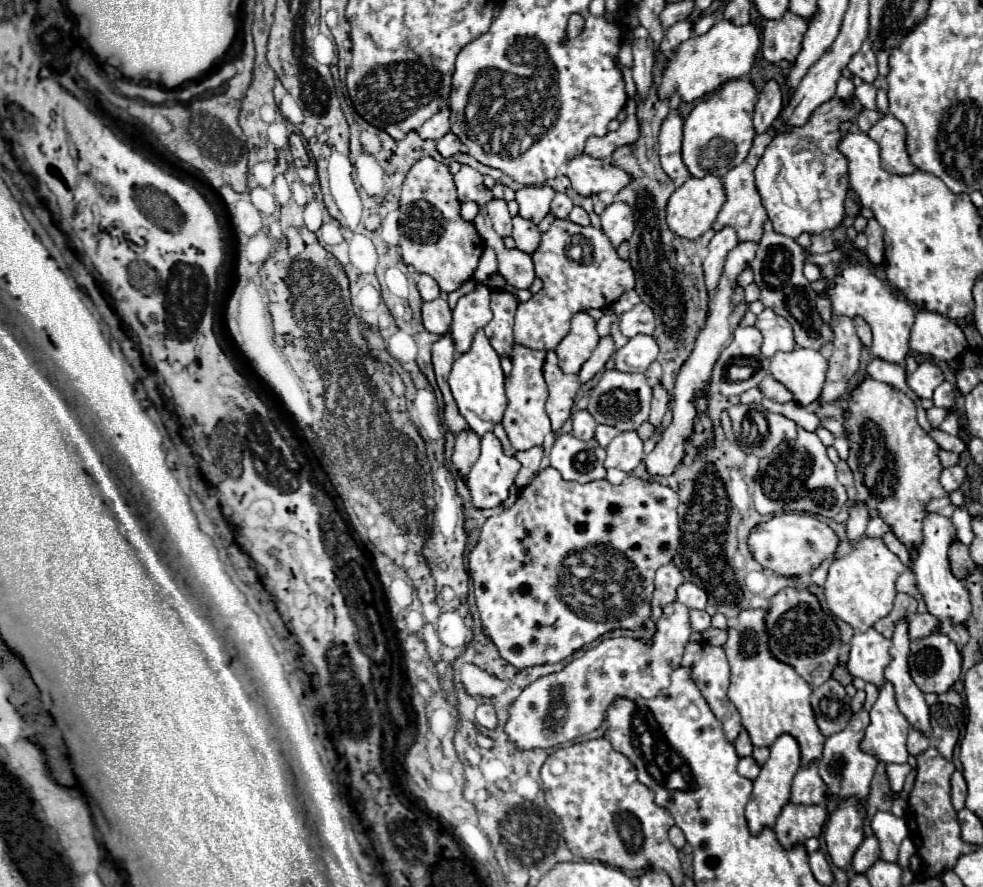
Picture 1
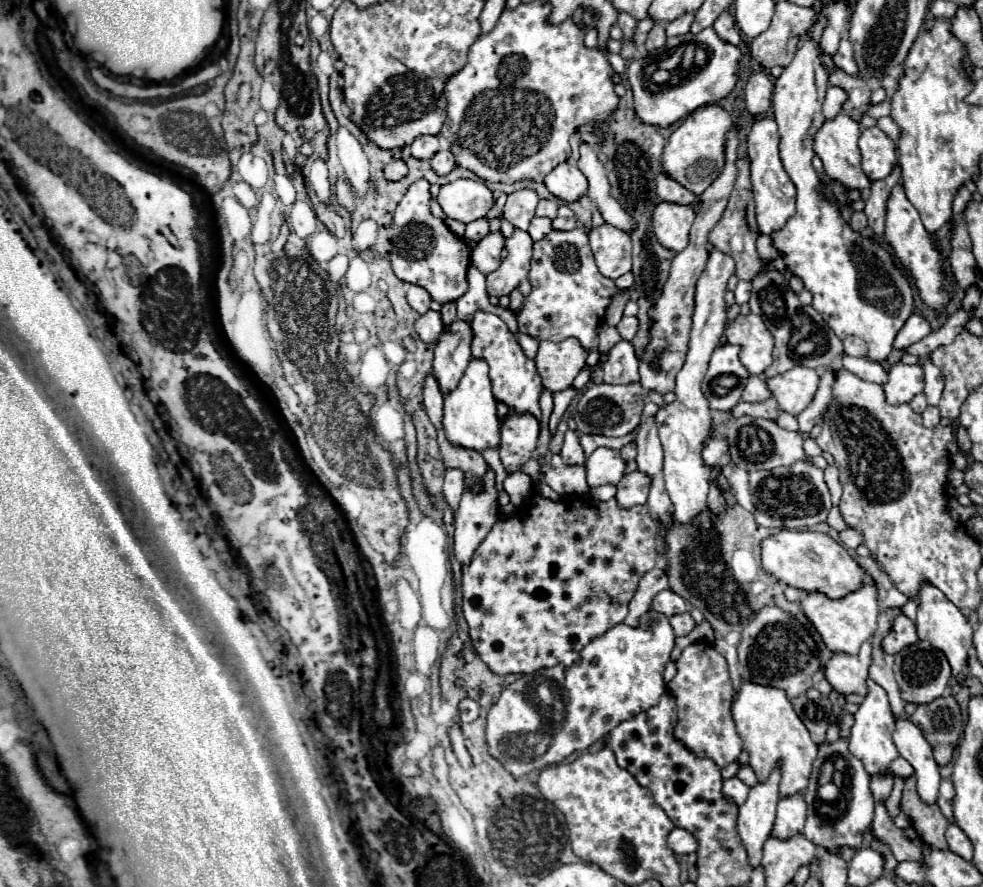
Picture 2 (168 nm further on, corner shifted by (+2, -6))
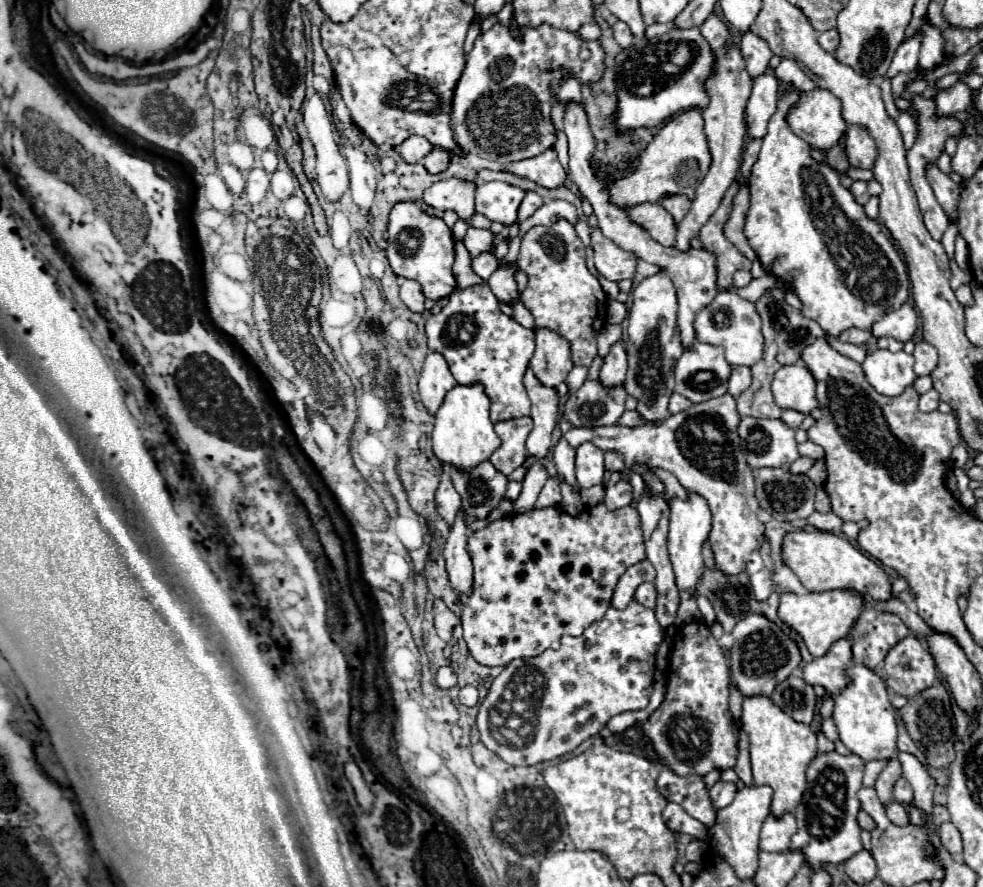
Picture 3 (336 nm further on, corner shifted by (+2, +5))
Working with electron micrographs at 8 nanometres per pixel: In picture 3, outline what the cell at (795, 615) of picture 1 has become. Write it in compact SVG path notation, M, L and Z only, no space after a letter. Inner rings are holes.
M750 614L744 620L740 620L734 626L732 636L734 646L730 650L730 670L734 684L744 696L748 694L770 696L776 690L776 686L784 682L802 662L798 644L764 614Z

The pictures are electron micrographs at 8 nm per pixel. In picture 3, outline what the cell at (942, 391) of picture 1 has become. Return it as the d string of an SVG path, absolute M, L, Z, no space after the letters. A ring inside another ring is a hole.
M918 342L916 344L914 358L916 358L914 372L918 376L930 376L932 370L938 366L938 350L928 342Z

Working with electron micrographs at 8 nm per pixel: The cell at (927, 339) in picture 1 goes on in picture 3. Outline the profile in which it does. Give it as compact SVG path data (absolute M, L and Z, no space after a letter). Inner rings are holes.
M904 304L900 310L888 312L880 322L872 326L872 334L876 338L890 336L896 340L910 340L918 328L918 314L912 304Z

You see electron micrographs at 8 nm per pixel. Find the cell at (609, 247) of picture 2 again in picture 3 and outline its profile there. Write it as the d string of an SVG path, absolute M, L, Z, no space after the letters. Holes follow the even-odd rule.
M600 228L592 232L592 248L594 248L594 264L604 278L618 282L634 276L636 256L628 254L626 250L620 250L620 246L608 240Z

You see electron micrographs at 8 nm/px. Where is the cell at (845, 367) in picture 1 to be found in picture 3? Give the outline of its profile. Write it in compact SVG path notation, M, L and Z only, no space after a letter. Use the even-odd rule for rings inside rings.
M784 410L782 412L782 416L780 416L788 426L792 426L794 430L802 424L802 420L806 418L806 414L802 414L802 412L798 412L798 410Z

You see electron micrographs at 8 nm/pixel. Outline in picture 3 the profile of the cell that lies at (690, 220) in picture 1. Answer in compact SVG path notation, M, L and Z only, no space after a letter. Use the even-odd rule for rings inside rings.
M644 202L640 206L634 206L628 214L634 222L644 226L650 232L650 236L662 246L674 246L678 226L674 216L666 208L662 208L662 204Z

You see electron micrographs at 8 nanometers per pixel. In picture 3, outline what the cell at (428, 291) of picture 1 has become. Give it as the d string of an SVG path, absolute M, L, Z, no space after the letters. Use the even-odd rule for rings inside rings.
M400 280L400 298L412 312L424 312L424 294L422 286L416 280Z

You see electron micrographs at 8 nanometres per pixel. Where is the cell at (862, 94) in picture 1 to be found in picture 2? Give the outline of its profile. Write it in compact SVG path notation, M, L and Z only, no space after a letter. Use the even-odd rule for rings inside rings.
M888 117L878 119L878 127L880 127L892 141L898 141L898 137L900 137L900 127L898 127L894 121L890 121Z

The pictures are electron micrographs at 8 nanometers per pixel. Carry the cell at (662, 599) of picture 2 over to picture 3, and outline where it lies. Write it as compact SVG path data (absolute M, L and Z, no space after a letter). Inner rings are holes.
M652 582L640 584L634 598L636 598L642 606L646 606L646 608L656 608L656 586L654 586Z

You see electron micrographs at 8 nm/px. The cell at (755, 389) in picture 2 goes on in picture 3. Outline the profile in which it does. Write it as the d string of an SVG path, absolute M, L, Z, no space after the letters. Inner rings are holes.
M736 366L736 368L732 370L728 394L738 396L738 394L744 392L750 384L752 384L752 372L750 372L750 368L748 368L748 366Z

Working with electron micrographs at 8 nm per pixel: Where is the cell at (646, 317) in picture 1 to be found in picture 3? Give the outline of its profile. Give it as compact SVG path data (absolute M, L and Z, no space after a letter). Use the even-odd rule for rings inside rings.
M608 300L608 316L606 316L608 324L620 324L626 316L628 316L626 304L622 304L618 300Z

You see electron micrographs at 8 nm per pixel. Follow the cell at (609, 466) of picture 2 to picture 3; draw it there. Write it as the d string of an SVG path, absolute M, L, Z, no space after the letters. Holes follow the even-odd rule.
M586 442L576 448L576 480L580 488L590 488L602 482L606 474L604 454L606 452L594 446L592 442Z

